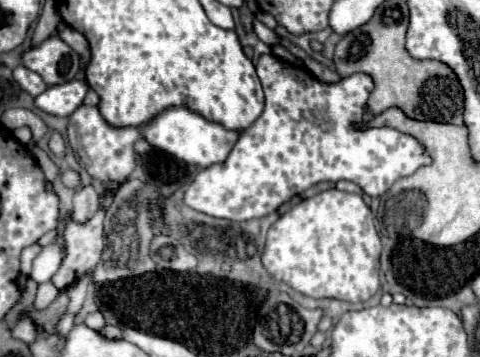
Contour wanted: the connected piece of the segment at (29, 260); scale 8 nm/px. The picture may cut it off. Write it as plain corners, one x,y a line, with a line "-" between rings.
33,244
33,246
29,246
29,248
23,250
23,254
21,254
21,272
23,274
29,274
31,272
31,264
33,264
33,260
35,260
35,256
39,252
41,252
41,246
39,244

